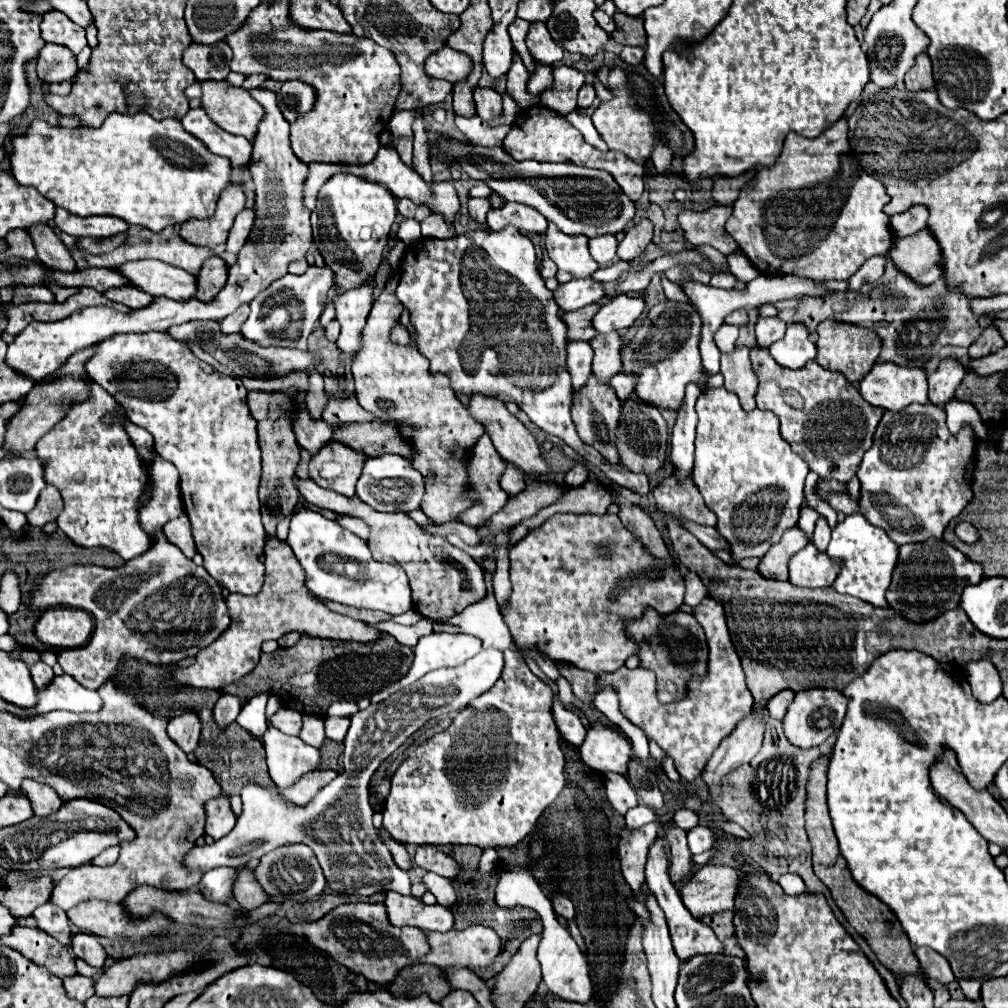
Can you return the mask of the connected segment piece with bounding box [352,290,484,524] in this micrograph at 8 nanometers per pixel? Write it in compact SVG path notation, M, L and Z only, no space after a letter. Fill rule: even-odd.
M382 290L378 300L372 304L362 330L362 346L352 356L352 374L356 380L354 390L362 408L382 422L398 422L402 436L414 444L418 450L412 458L414 468L426 478L426 496L422 498L420 508L434 522L444 524L454 520L472 504L462 496L466 486L466 462L474 442L484 434L484 426L468 414L466 406L460 404L446 376L432 376L432 372L428 372L428 360L419 352L414 338L408 346L390 342L390 330L402 310L404 306L396 294L386 290Z

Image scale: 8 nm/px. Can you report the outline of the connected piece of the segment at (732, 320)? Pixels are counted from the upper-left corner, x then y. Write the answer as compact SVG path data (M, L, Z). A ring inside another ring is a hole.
M734 310L730 316L726 316L726 324L732 324L732 326L738 326L738 328L742 328L742 326L746 326L748 324L748 314L746 314L746 310Z

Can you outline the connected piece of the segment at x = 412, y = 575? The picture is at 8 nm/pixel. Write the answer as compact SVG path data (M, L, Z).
M314 480L298 482L298 492L306 498L306 502L310 502L318 508L362 518L370 528L368 546L370 546L374 560L386 562L386 564L398 564L404 568L404 572L408 574L408 580L410 580L414 608L424 618L428 618L432 622L450 620L450 618L458 616L468 604L474 604L474 602L486 598L482 564L478 560L474 560L470 554L466 554L464 550L452 546L444 536L434 536L434 534L426 532L408 514L378 512L368 504L362 504L362 500L358 500L356 496L352 496L352 498L338 496L338 492L324 490L318 484L314 484Z

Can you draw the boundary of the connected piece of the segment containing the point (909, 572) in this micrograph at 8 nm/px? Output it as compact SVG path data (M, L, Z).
M930 538L924 544L910 544L900 548L900 564L892 574L892 584L886 592L890 608L908 620L930 620L946 610L960 604L960 594L966 584L978 584L982 580L982 566L978 562L966 560L962 552L944 540Z

